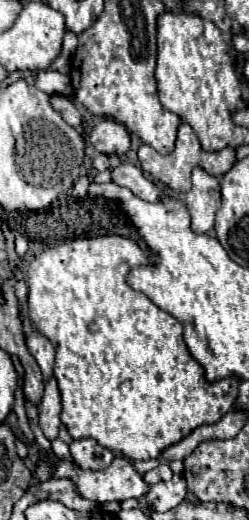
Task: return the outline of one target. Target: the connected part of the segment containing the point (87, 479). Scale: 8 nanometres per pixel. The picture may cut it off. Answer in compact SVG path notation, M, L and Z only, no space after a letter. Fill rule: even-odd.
M116 457L106 471L90 471L76 467L70 461L58 461L54 475L72 479L78 487L78 493L96 503L126 501L130 497L138 499L150 491L150 485L144 481L144 477L136 473L134 465L124 457Z

